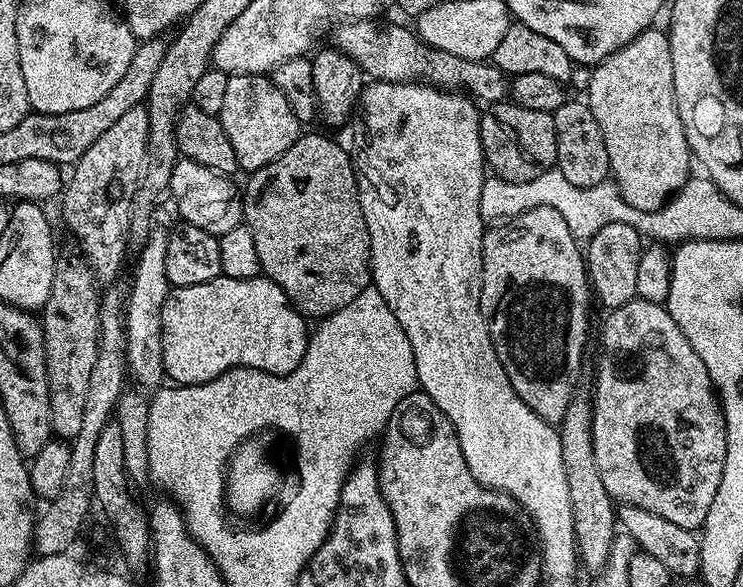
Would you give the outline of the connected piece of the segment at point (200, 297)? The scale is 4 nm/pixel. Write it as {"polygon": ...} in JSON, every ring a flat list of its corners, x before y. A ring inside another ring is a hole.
{"polygon":[[223,274,198,286,172,288,162,306,162,362,164,375,176,384,201,384,231,368,253,368,275,376,294,371,306,354,310,328,278,285,261,274,254,278,230,278]]}

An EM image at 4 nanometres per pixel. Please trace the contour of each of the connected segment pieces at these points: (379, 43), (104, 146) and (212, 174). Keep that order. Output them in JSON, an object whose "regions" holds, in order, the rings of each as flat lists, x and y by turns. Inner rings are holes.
{"regions":[[[376,18,346,20,334,28,334,46,342,54,354,58,357,66,372,80,386,80,395,84,419,82,434,88,459,90,477,101,485,100,483,103,488,106,505,99,510,80,495,64,482,60,463,60,458,58,458,54,446,54,446,50,423,44,411,27,380,22]],[[141,106,122,114,86,154,76,161,71,169,72,177,67,177,66,187,62,192,64,200,64,224,72,231,74,239,80,243,79,251,87,261,91,273,101,285,108,286,120,272,124,264,124,248,128,244,128,216,132,213,134,190,140,184,140,176,144,173,144,165,148,159,148,135,150,134,150,118,147,107]],[[181,158,176,161,174,174,170,174,168,192,176,203,176,212,183,223,198,226,198,230,206,230,206,234,219,238,244,220,242,192,238,184,236,188,234,181,198,162]]]}

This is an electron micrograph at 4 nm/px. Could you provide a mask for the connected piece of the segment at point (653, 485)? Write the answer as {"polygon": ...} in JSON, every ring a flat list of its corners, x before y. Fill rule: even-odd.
{"polygon":[[637,298,626,302,626,306,611,309,607,315,604,325,600,328,600,353,596,356,596,385,593,386,592,392,590,391,594,462,598,462,598,474,602,474,602,486,606,486,613,501,638,506,642,510,650,510,650,514,658,514,658,518,666,518,666,522,674,522,674,526,699,529,714,502,718,482,722,482,722,466,726,466,726,422,724,412,720,409,716,387,712,385,706,366,702,366,702,358,694,354,694,346,686,342,686,334,678,330,678,322,670,318,664,304,655,304,649,300]]}

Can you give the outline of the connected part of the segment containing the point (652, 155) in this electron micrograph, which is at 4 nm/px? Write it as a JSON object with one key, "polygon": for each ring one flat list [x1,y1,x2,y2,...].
{"polygon":[[653,26,645,30,645,32,640,32,630,42,626,42,626,46,622,46,616,52,611,52,601,64,595,65,591,69,586,89,586,102,590,106,594,118,598,121,598,127,602,130,602,138,606,142,606,154,610,154,611,179,614,181,616,187,619,188,621,198,626,202,630,202,630,206,634,206,643,212,653,212,655,208,661,208,661,206,667,204,672,199,672,195,690,179,690,173,693,171,691,168,694,168,694,157,688,150,686,134,682,126,682,118,678,118,678,106,674,98,674,62,670,58,668,34,667,31,661,29,659,32,658,28]]}

